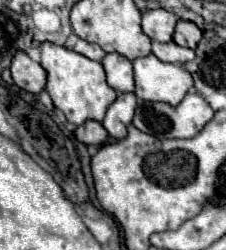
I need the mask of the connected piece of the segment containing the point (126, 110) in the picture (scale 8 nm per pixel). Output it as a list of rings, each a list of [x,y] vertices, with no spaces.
[[[120,94],[116,102],[108,108],[102,126],[108,130],[110,138],[114,140],[124,140],[126,138],[126,128],[134,118],[134,108],[136,108],[136,96],[134,94]]]

